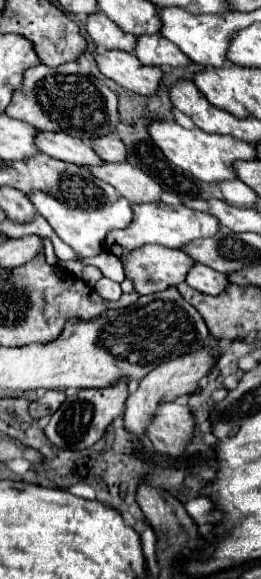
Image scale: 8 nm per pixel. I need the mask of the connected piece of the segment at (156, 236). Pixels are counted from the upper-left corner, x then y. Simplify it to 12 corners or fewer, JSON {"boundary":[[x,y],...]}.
{"boundary":[[132,205],[132,225],[108,247],[182,249],[220,223],[184,205]]}

